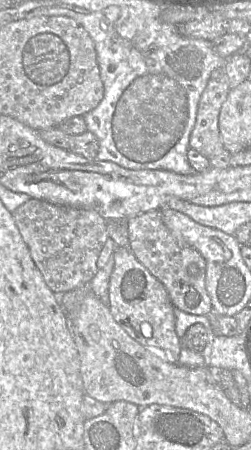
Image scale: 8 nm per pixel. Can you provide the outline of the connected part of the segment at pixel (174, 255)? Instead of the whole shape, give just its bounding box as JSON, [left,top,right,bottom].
[127,209,212,315]

